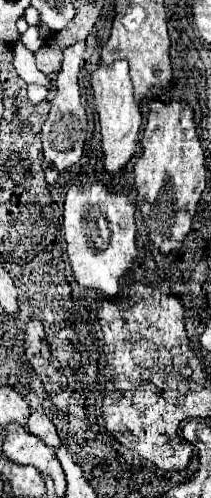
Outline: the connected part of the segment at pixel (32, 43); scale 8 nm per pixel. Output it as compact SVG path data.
M30 26L24 34L22 34L22 38L20 38L20 42L30 50L30 52L38 52L40 48L42 48L42 40L40 40L40 36L38 36L38 28L36 26Z

